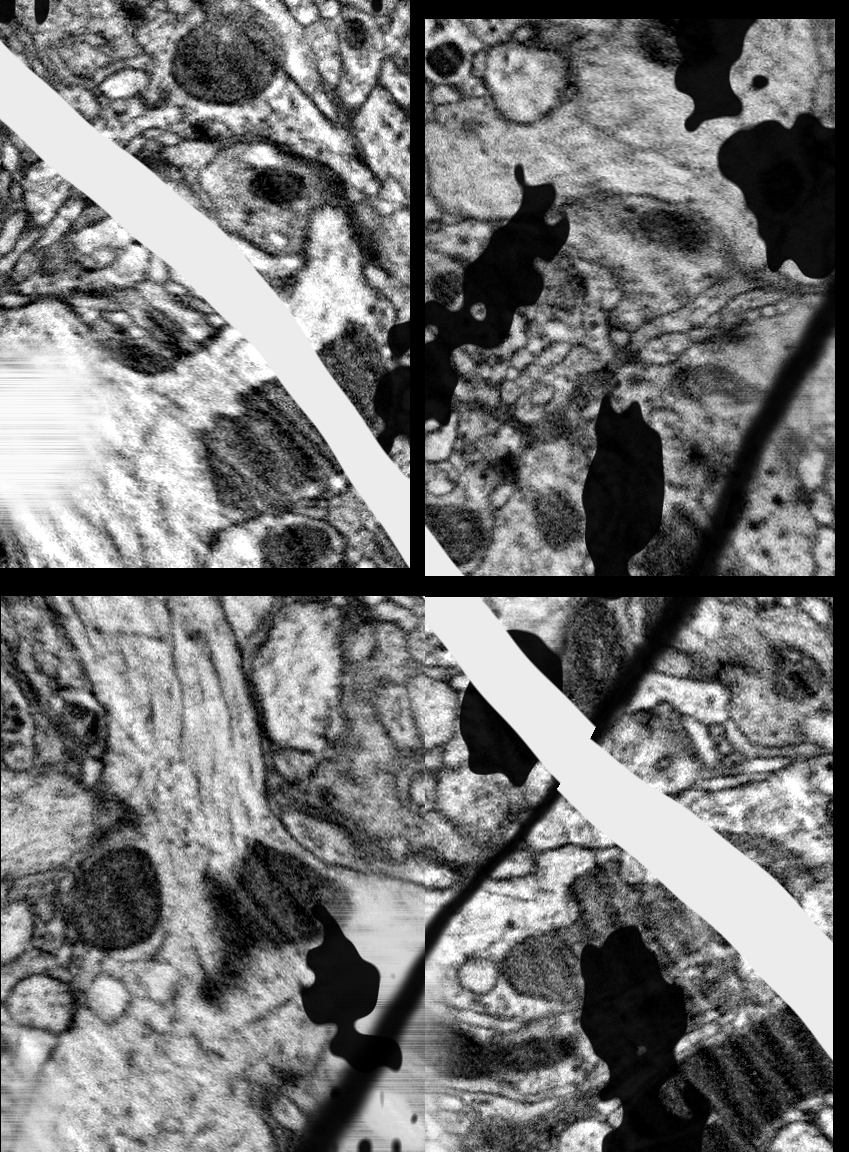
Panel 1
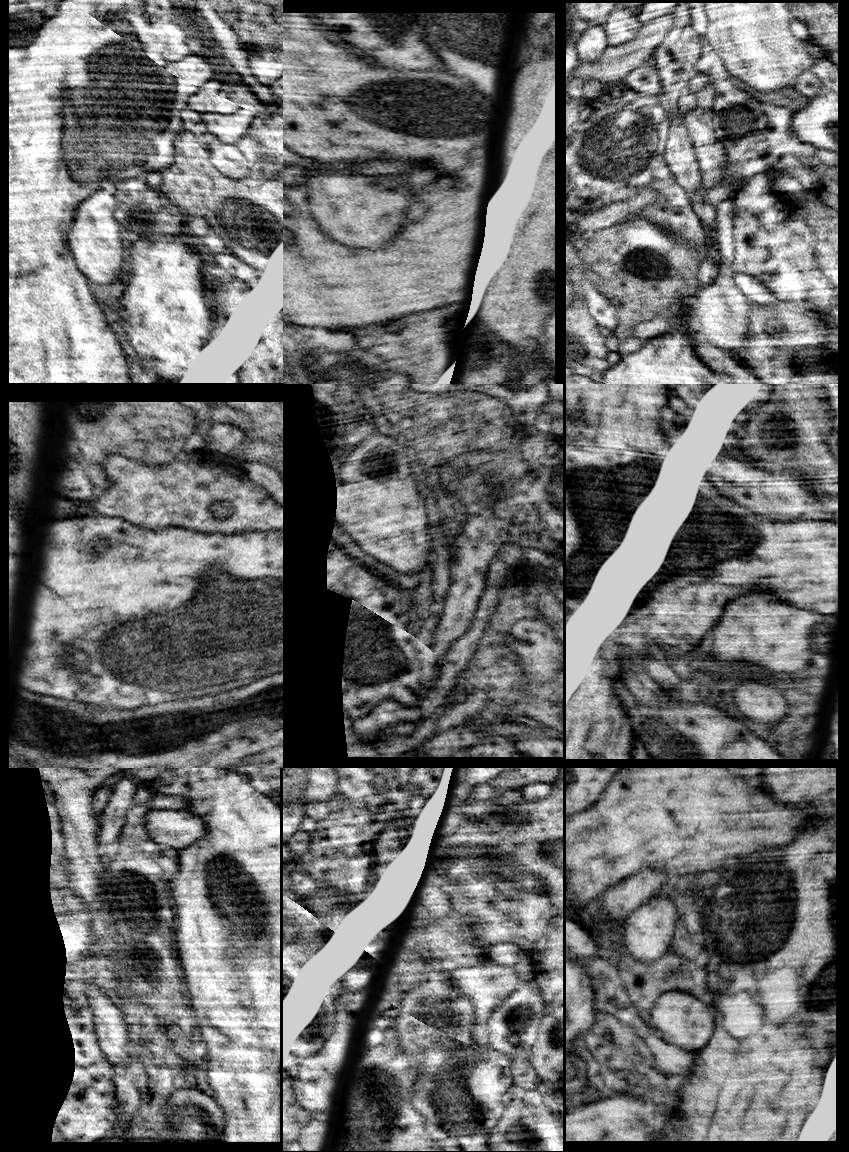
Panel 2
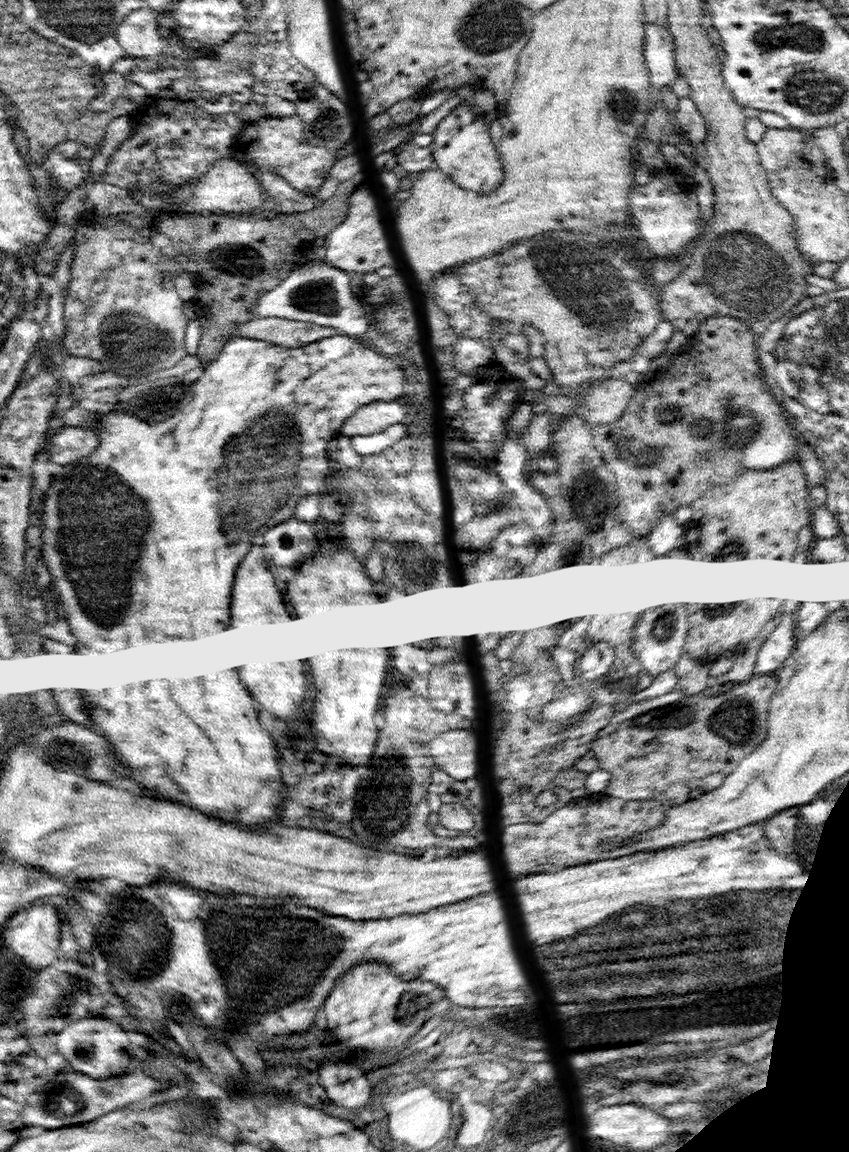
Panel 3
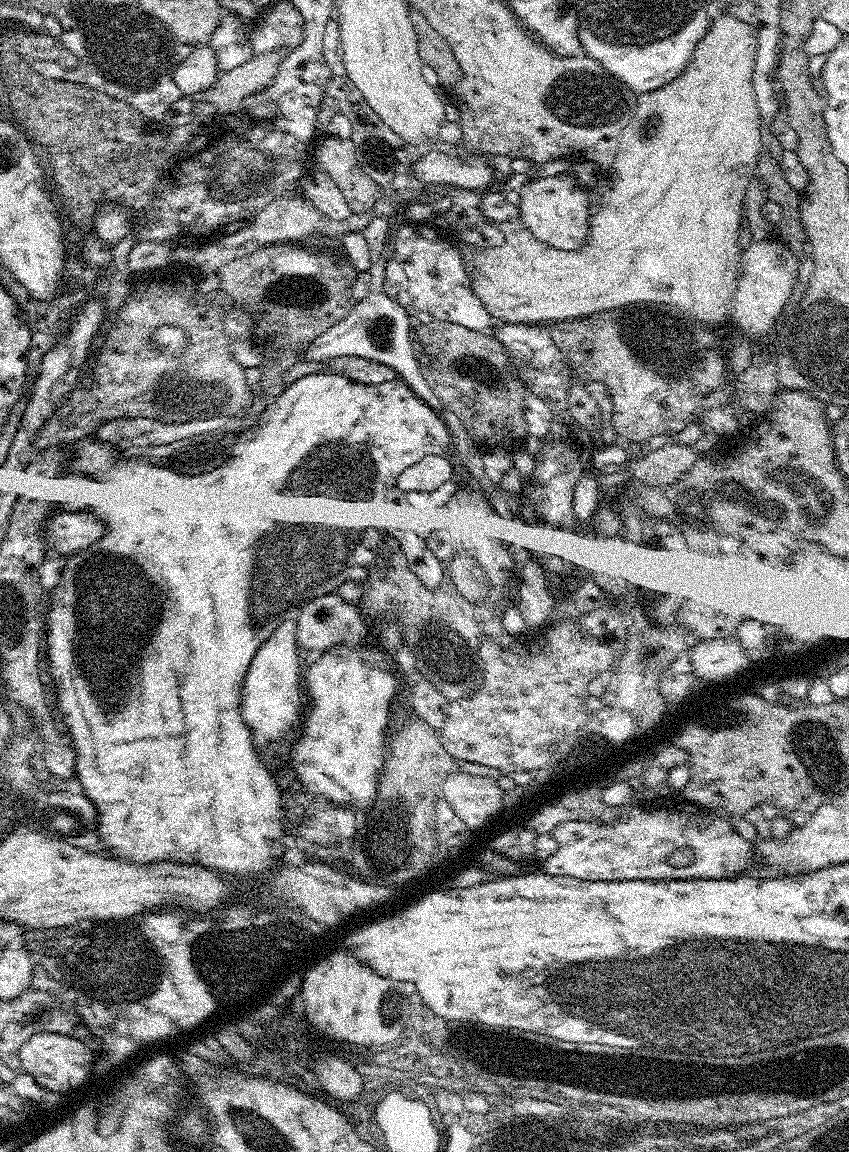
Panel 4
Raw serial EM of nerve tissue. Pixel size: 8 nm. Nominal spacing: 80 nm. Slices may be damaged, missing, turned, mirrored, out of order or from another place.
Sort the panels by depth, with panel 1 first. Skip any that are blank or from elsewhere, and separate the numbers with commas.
1, 2, 4, 3

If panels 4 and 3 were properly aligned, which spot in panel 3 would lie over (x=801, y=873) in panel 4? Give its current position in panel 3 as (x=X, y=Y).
(x=723, y=830)

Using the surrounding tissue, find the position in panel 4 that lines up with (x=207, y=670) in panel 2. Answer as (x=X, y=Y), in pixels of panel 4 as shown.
(x=690, y=1027)

